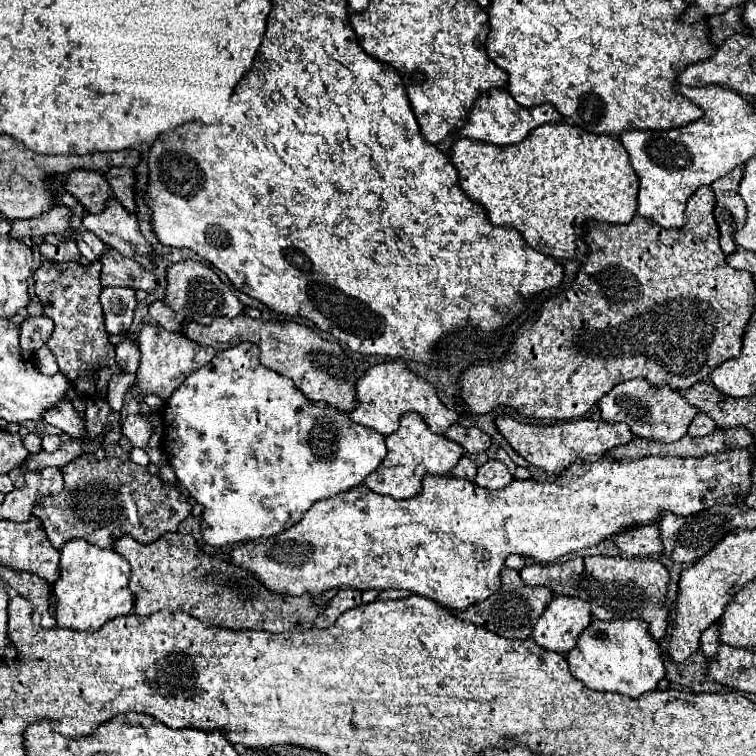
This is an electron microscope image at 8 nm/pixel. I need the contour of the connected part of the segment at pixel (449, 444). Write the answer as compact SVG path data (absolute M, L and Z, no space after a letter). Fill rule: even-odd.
M408 412L400 418L400 428L394 434L386 436L386 446L388 446L386 458L382 460L378 470L374 470L364 480L364 484L370 490L374 490L376 494L392 496L396 500L406 500L406 498L418 496L422 490L422 480L426 476L450 474L450 470L458 464L458 460L464 454L460 444L434 434L418 412Z

